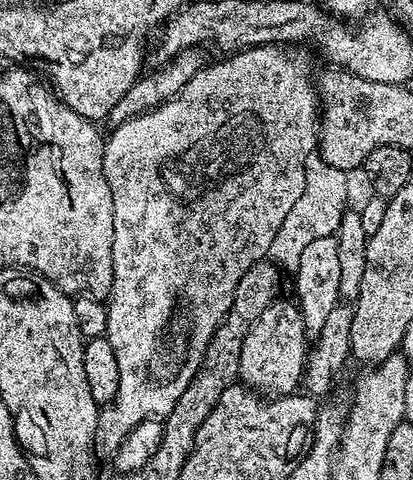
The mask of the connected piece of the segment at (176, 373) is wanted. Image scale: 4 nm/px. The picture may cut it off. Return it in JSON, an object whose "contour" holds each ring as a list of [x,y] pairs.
{"contour":[[[266,44],[263,48],[245,48],[228,55],[226,58],[223,58],[220,64],[208,63],[174,98],[167,100],[161,106],[157,106],[145,114],[129,118],[124,124],[114,125],[110,129],[112,131],[111,137],[109,135],[106,137],[103,146],[103,169],[105,170],[105,178],[109,182],[109,194],[113,194],[113,274],[115,275],[111,283],[111,291],[105,300],[107,310],[106,338],[109,346],[113,346],[113,354],[117,354],[117,370],[119,371],[119,389],[115,395],[115,403],[104,407],[99,414],[99,435],[97,440],[101,445],[102,451],[104,448],[107,454],[114,454],[119,449],[121,442],[125,438],[125,434],[129,434],[129,430],[133,430],[133,426],[137,426],[146,420],[166,418],[173,410],[173,406],[177,406],[177,398],[181,398],[181,394],[185,394],[189,382],[203,364],[203,355],[213,338],[213,334],[219,329],[219,323],[227,317],[227,312],[233,306],[235,295],[237,294],[237,282],[241,282],[241,278],[245,278],[247,271],[255,264],[260,263],[268,255],[273,238],[276,237],[277,230],[281,228],[281,222],[285,221],[285,218],[288,217],[289,210],[296,205],[297,198],[301,197],[301,194],[304,193],[306,160],[316,151],[319,138],[321,101],[317,95],[316,85],[313,83],[313,76],[311,80],[311,60],[303,52],[306,51],[299,46],[286,48],[277,44]]]}

